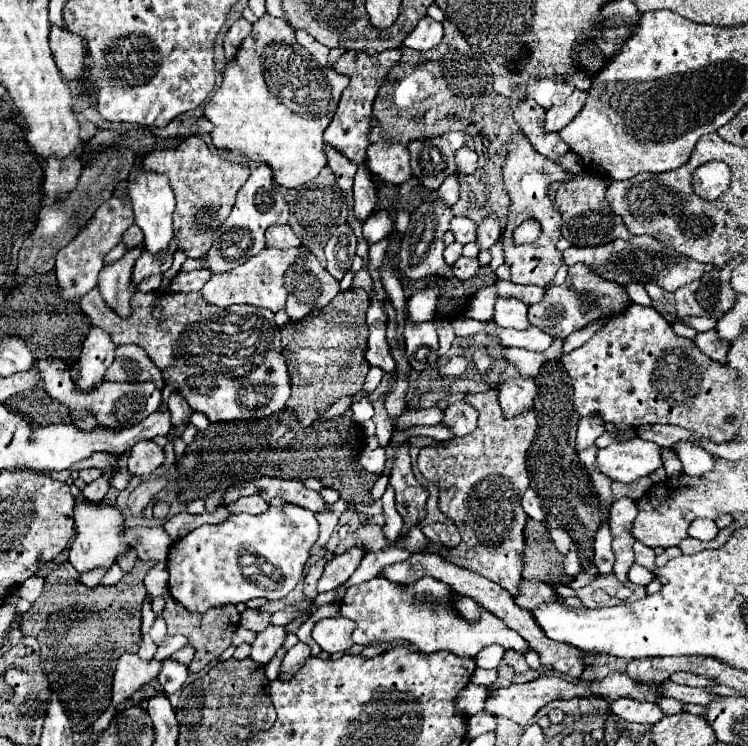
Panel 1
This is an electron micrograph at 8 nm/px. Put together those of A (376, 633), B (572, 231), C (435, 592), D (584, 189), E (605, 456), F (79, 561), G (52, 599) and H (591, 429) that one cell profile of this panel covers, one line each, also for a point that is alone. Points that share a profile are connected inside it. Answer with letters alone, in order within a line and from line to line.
A C
B D
E
F
G
H

